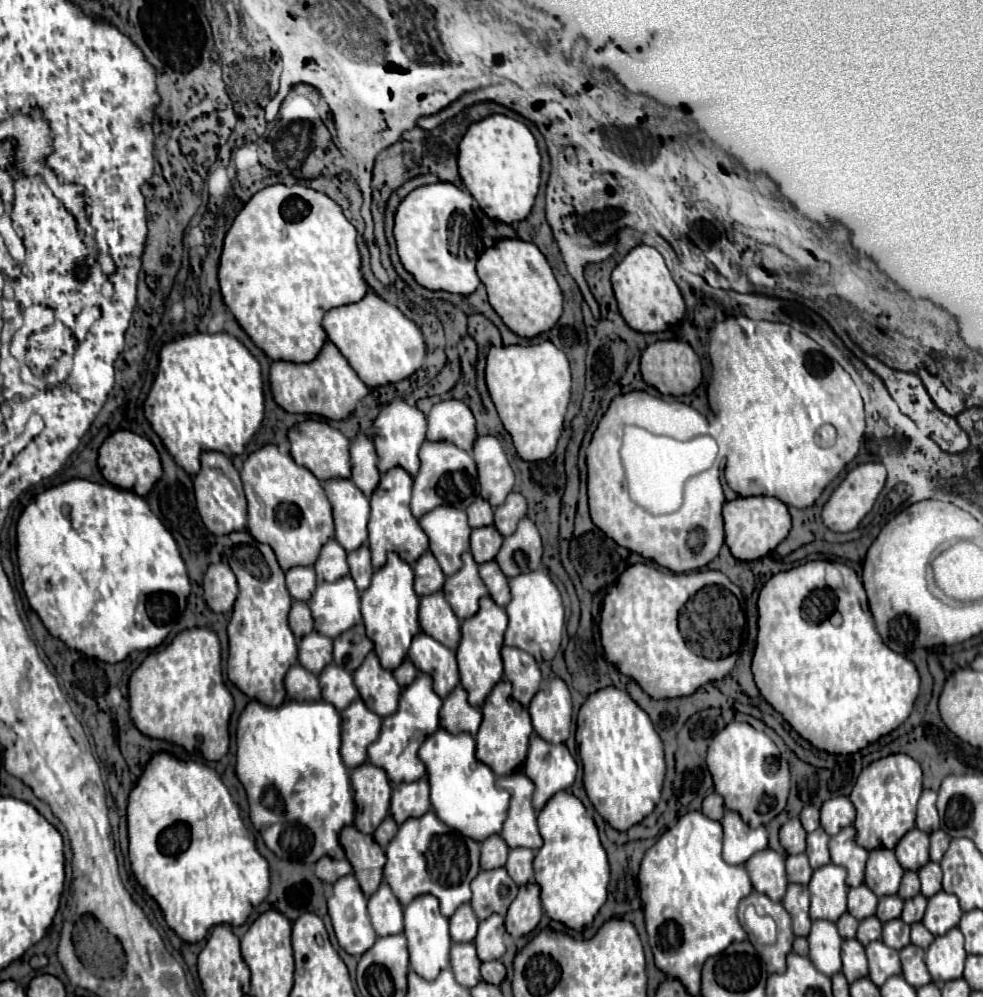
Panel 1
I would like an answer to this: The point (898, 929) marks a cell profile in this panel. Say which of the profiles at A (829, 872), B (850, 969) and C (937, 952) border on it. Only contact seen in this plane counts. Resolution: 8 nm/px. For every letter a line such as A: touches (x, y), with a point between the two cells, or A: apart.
A: apart
B: apart
C: apart

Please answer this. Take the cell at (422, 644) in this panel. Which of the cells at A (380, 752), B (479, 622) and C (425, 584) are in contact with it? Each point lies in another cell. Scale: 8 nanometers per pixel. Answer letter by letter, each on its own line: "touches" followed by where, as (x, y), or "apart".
A: touches (431, 683)
B: touches (457, 666)
C: apart

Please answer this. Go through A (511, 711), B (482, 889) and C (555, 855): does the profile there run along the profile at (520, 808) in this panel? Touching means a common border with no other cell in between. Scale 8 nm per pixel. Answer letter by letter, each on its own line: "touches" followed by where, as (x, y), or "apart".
A: touches (509, 773)
B: apart
C: touches (539, 831)

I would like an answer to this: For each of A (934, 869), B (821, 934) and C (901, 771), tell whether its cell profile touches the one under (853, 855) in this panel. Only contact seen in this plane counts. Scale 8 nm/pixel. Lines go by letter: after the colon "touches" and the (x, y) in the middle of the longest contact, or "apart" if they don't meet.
A: apart
B: apart
C: touches (856, 842)

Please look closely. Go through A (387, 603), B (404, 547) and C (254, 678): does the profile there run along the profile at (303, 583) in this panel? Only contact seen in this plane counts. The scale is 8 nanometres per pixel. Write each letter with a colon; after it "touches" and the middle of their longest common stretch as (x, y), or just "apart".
A: apart
B: apart
C: touches (287, 587)

